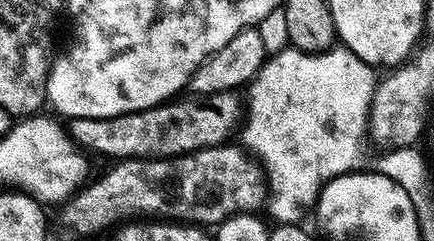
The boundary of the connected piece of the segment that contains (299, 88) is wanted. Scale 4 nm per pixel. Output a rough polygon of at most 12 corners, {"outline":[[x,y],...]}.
{"outline":[[284,48],[248,83],[240,145],[268,217],[304,223],[366,169],[379,81],[350,50]]}

